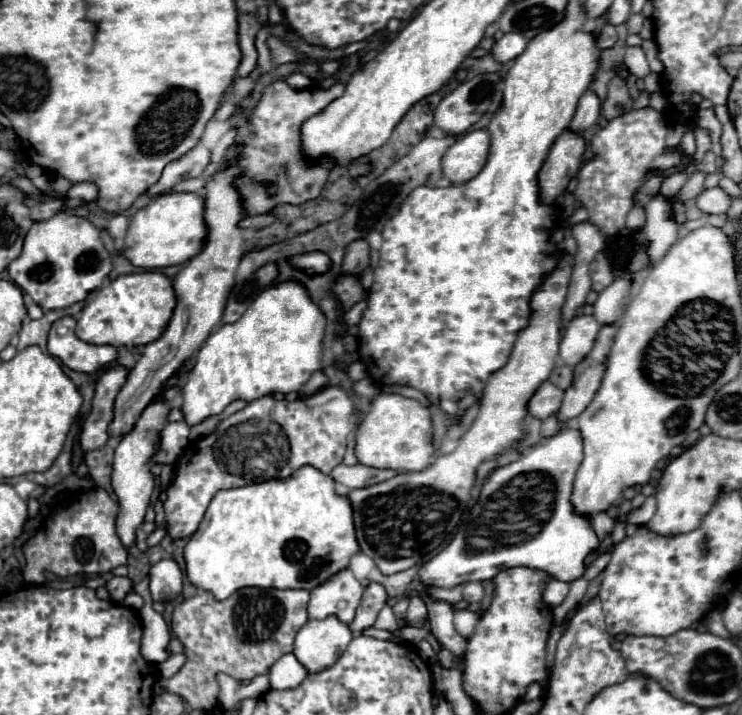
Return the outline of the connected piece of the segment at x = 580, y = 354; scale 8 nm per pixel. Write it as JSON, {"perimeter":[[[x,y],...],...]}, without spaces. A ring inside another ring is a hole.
{"perimeter":[[[578,315],[568,323],[560,341],[560,361],[564,365],[578,365],[594,347],[600,325],[592,315]]]}

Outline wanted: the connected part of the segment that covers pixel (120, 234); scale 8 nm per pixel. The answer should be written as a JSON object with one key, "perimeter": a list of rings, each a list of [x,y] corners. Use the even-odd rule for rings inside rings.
{"perimeter":[[[114,215],[110,221],[108,221],[108,231],[114,239],[114,245],[116,245],[116,251],[122,253],[122,247],[124,247],[124,237],[126,237],[126,229],[128,229],[128,219],[124,215]]]}

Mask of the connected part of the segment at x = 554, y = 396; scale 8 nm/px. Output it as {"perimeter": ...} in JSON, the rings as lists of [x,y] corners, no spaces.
{"perimeter":[[[544,381],[540,385],[540,389],[534,393],[534,397],[528,403],[528,413],[540,421],[548,419],[550,415],[554,415],[562,403],[562,395],[564,391],[558,389],[554,383]]]}

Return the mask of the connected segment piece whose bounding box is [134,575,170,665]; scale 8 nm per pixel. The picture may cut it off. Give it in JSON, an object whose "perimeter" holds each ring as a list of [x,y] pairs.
{"perimeter":[[[148,575],[134,587],[134,591],[146,599],[144,607],[140,609],[140,617],[144,623],[142,655],[144,655],[144,659],[158,665],[170,657],[170,651],[168,651],[170,627],[164,621],[164,617],[152,609],[152,599],[150,599],[150,591],[148,591]]]}

